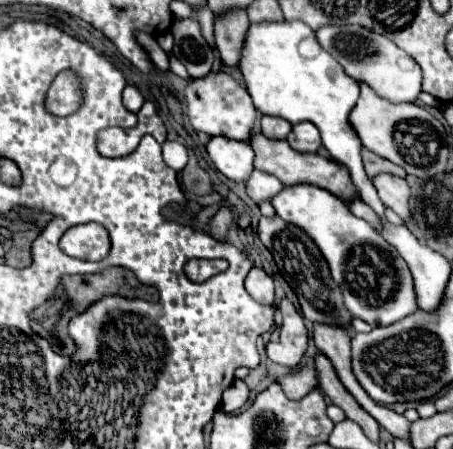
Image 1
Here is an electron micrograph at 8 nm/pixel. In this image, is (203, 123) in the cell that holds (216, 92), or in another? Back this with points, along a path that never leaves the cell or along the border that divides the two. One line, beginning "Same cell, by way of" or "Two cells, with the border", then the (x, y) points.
Same cell, by way of (210, 108)

